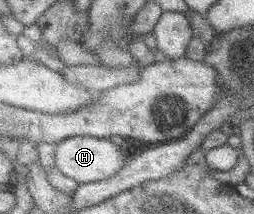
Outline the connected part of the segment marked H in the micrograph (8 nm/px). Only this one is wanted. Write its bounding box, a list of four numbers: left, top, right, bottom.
[54,136,129,183]

